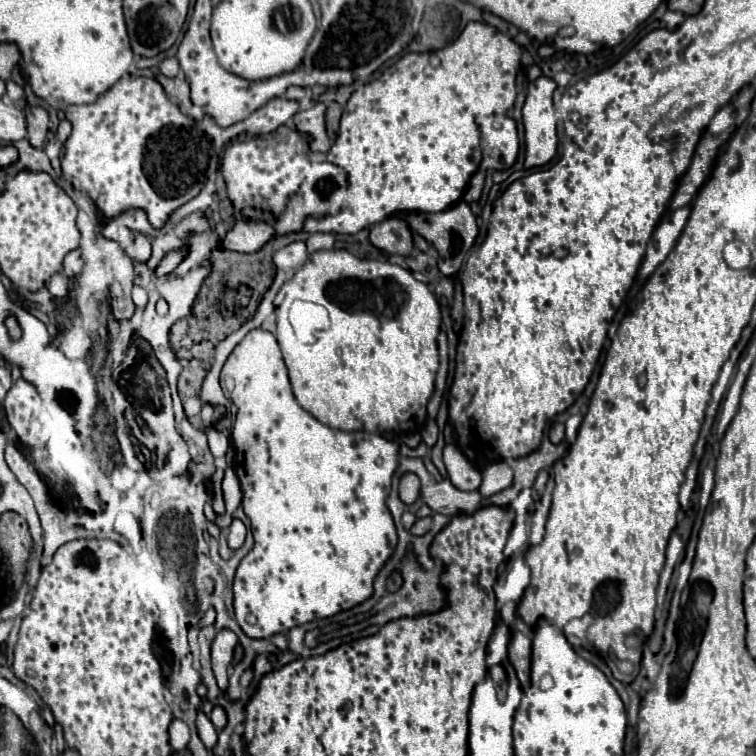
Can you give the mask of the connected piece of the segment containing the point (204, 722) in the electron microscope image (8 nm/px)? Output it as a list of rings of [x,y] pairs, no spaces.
[[[198,712],[196,728],[198,728],[198,736],[200,736],[200,740],[204,742],[206,750],[212,752],[212,748],[214,748],[214,744],[216,744],[216,730],[214,730],[214,724],[210,722],[210,718],[208,718],[204,712]]]

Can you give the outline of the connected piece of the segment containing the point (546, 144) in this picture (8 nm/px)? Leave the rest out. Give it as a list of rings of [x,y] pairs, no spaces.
[[[540,76],[534,82],[528,82],[528,96],[522,108],[526,168],[544,166],[556,156],[558,136],[552,108],[554,90],[556,82],[548,76]]]

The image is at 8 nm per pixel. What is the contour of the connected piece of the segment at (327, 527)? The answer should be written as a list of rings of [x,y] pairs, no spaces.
[[[254,328],[254,332],[248,332],[244,336],[242,344],[238,344],[238,348],[234,348],[234,352],[228,356],[228,360],[222,368],[220,384],[222,384],[222,390],[224,390],[226,398],[230,398],[234,402],[234,406],[238,408],[236,420],[234,420],[234,426],[232,426],[231,440],[234,442],[232,446],[236,448],[236,454],[242,456],[242,462],[240,462],[242,468],[236,465],[234,470],[235,473],[244,472],[240,476],[242,508],[244,508],[244,514],[248,516],[248,520],[250,520],[250,530],[252,530],[252,536],[254,536],[254,548],[242,558],[242,562],[236,570],[236,578],[234,578],[234,610],[236,610],[236,620],[238,620],[240,628],[250,638],[270,638],[274,634],[288,632],[294,626],[302,626],[302,624],[312,622],[316,618],[330,618],[330,616],[334,616],[342,610],[350,610],[350,608],[362,604],[364,600],[368,600],[372,596],[374,578],[378,576],[378,572],[382,570],[382,566],[392,556],[392,552],[398,544],[396,526],[394,526],[392,514],[386,506],[386,498],[388,498],[388,492],[390,492],[390,486],[392,486],[392,476],[394,476],[394,470],[398,468],[398,448],[400,448],[398,440],[388,440],[382,434],[372,434],[372,432],[334,430],[334,428],[324,426],[322,422],[318,422],[314,416],[310,416],[296,402],[296,398],[292,394],[288,372],[286,372],[286,366],[284,366],[282,354],[280,354],[280,346],[278,346],[274,334],[270,334],[262,328]]]

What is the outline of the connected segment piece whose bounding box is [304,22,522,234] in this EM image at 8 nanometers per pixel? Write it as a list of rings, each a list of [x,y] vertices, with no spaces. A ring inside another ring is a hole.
[[[470,22],[454,44],[438,52],[438,66],[430,64],[430,54],[406,54],[394,66],[386,68],[380,78],[358,88],[344,108],[338,138],[328,152],[328,162],[348,172],[352,188],[350,202],[336,216],[308,218],[304,230],[356,234],[394,214],[442,212],[456,204],[482,160],[480,132],[474,116],[506,112],[514,106],[514,82],[521,69],[521,53],[522,49],[510,36],[498,32],[490,24]]]

